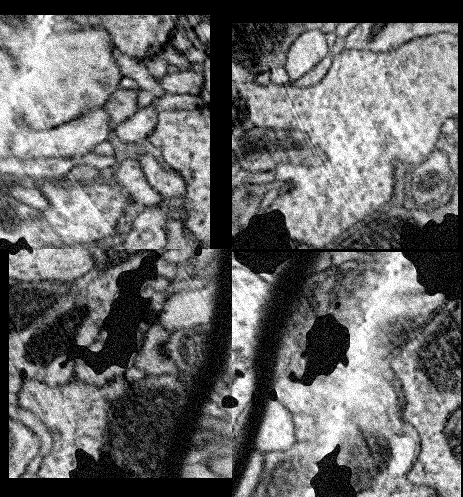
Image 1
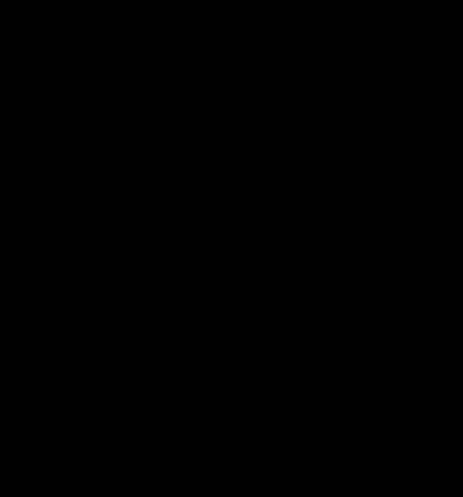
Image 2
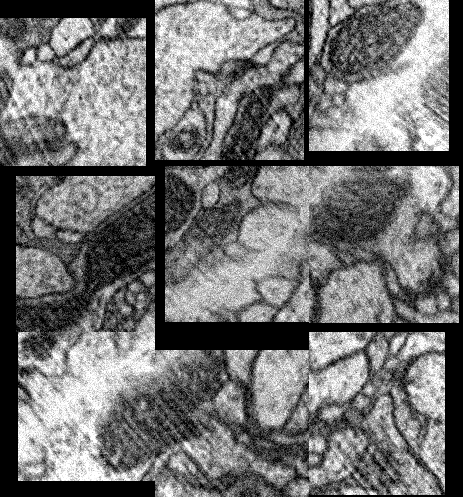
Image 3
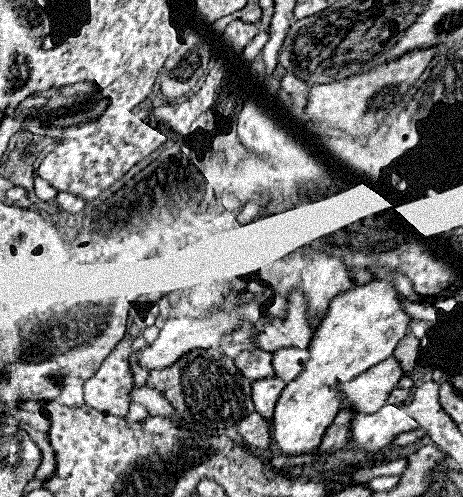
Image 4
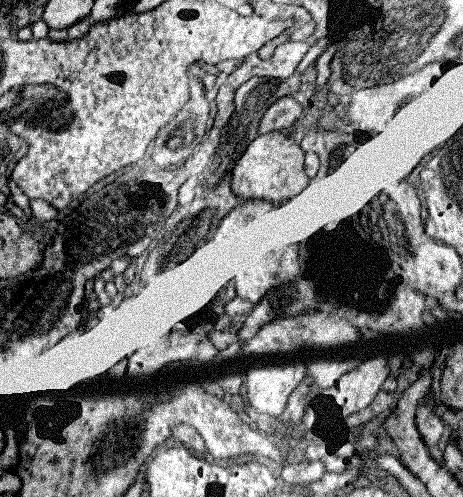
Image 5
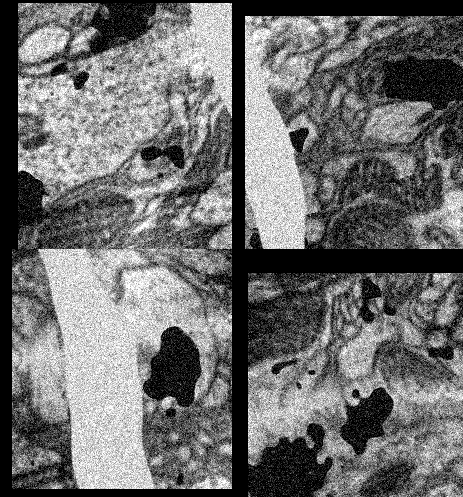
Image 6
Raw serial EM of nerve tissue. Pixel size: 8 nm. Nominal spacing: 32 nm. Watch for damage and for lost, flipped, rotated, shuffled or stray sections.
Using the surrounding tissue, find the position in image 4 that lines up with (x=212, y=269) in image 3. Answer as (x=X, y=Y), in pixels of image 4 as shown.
(x=235, y=307)

